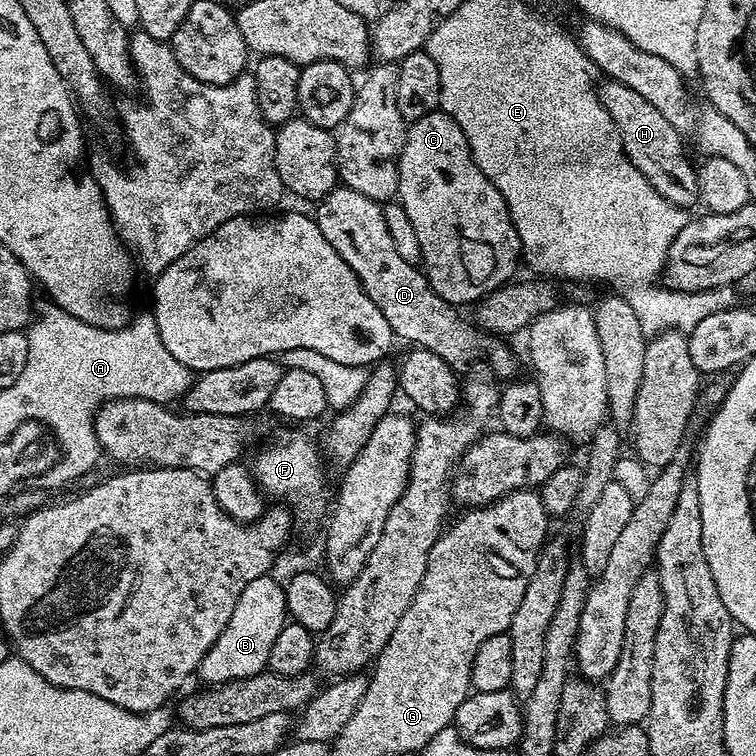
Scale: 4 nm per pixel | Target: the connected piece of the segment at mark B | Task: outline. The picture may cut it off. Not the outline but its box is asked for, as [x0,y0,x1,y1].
[198,575,288,686]

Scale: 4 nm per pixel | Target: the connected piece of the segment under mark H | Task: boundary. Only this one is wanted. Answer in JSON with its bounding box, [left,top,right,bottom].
[598,78,700,210]

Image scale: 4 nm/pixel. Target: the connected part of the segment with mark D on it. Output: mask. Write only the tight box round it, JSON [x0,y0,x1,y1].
[314,186,517,378]

